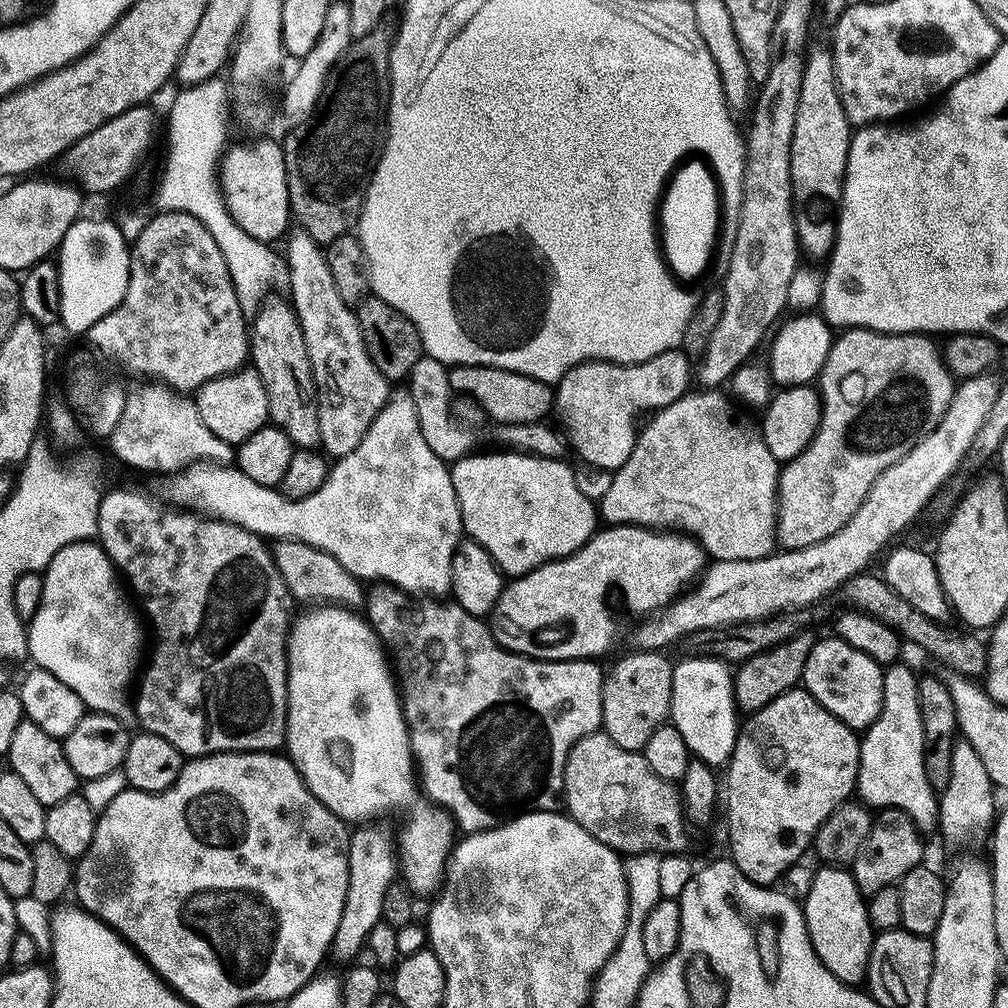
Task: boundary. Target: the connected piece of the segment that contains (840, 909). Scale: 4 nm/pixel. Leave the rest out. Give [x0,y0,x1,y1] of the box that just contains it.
[802,866,874,985]

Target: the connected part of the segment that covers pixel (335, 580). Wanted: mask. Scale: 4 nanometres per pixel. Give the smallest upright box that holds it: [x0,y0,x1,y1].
[270,540,365,608]

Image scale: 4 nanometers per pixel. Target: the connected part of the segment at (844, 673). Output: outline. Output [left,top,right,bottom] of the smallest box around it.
[802,638,884,730]

